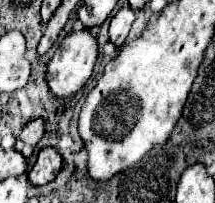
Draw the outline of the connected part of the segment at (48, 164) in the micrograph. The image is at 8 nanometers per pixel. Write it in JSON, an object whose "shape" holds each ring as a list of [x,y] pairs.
{"shape":[[[45,147],[39,151],[37,163],[29,171],[29,181],[33,185],[47,185],[55,179],[55,175],[61,171],[63,159],[55,147]]]}

